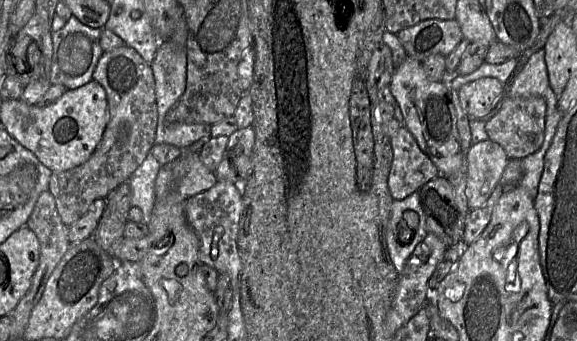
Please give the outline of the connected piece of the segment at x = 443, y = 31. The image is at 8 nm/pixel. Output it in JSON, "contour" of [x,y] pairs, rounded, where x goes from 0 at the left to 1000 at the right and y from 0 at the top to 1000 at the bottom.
{"contour":[[[740,56],[695,88],[688,106],[705,161],[726,182],[750,158],[775,167],[802,114],[790,56]]]}

